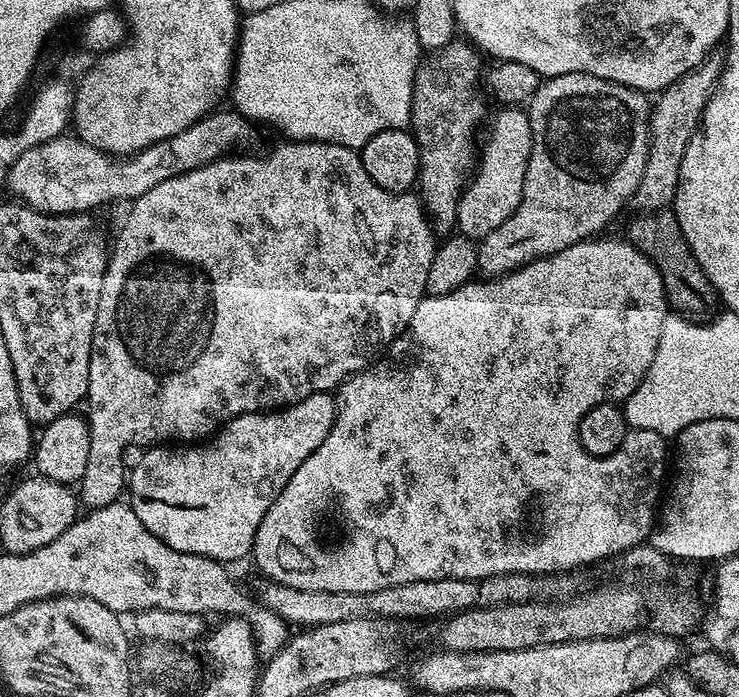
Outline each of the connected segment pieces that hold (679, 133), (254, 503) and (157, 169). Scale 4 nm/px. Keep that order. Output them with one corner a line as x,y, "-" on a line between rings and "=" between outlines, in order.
713,54
655,97
652,116
648,120
646,170
642,174
642,182
638,182
638,190
634,197
637,209
667,208
675,201
682,154
686,154
686,146
690,146
690,138
700,127
700,119
710,102
716,84
720,81
723,69
723,55
=
332,392
309,394
306,398
302,398
302,402
289,408
282,408
274,412
244,412
240,416
235,416
233,420
228,421
219,429
218,434
213,435
211,439
199,446
149,447
144,453
142,462
139,462
136,468
131,469
126,480
126,492
127,495
132,495
130,503
134,514
138,514
142,526
146,526
146,530
150,530
150,534
154,534
162,542
166,542
166,546
179,552
198,554
217,562
229,562
228,560
240,560
243,556
247,557
251,553
252,543
258,534
258,526
262,526
262,518
266,518
266,510
270,510
274,498
278,498
278,494
284,489
286,482
290,482
290,478
294,478
294,470
298,470
298,466
302,466
302,462
306,462
306,458
310,458
310,454
314,454
314,450
318,450
318,446
322,446
322,442
326,442
326,434
330,434
336,421
337,403
337,397
=
239,110
220,111
209,112
194,126
182,130
182,134
174,134
146,150
123,158
110,156
75,134
42,142
26,150
26,154
10,166
7,191
12,191
19,203
28,204
34,210
51,216
88,214
93,211
91,208
100,208
115,200
131,202
154,190
154,186
170,178
178,178
178,174
198,170
198,166
206,166
237,150
251,149
248,147
252,144
253,121
246,119

